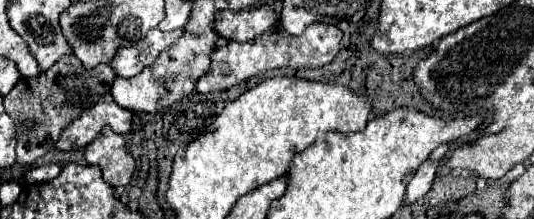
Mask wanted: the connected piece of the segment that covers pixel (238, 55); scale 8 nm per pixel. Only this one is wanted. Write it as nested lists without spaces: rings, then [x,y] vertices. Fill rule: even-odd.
[[[274,24],[270,30],[266,30],[266,34],[258,36],[254,42],[248,42],[248,44],[230,42],[226,46],[216,48],[210,56],[210,60],[212,60],[210,70],[198,78],[196,90],[202,94],[222,92],[222,90],[232,88],[234,84],[240,84],[242,80],[248,80],[256,74],[262,74],[266,70],[280,68],[280,66],[290,66],[290,68],[324,66],[338,56],[340,40],[342,40],[342,32],[334,24],[308,26],[306,32],[302,32],[300,36],[290,36],[290,34],[286,34],[286,30],[282,30],[280,24]]]

